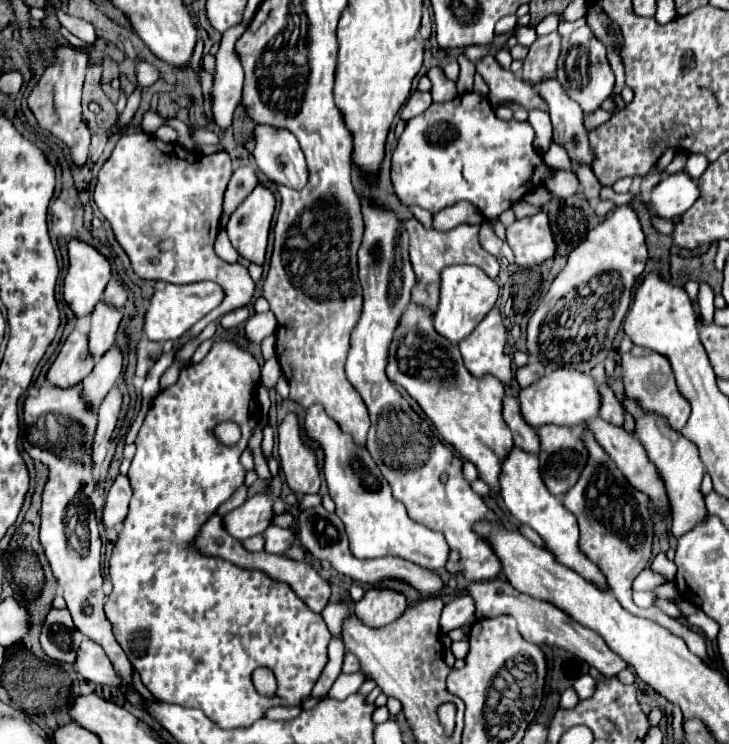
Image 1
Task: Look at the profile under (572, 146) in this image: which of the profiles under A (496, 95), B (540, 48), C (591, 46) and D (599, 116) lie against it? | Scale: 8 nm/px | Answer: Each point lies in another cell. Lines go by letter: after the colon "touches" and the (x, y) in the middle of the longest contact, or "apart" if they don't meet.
A: touches (543, 98)
B: touches (546, 80)
C: touches (569, 95)
D: touches (584, 122)

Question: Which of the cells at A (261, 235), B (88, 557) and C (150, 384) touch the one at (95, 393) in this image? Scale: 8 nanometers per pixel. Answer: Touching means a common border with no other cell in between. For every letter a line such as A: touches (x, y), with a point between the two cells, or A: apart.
A: apart
B: touches (85, 399)
C: apart

